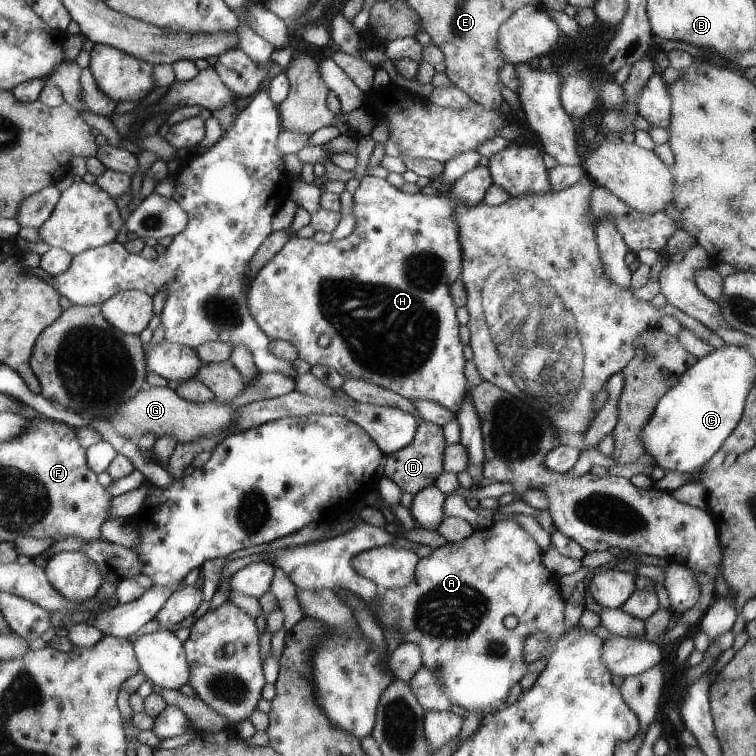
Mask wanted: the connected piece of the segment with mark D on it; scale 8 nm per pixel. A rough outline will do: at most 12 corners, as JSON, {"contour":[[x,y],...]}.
{"contour":[[419,420],[383,474],[413,496],[442,471],[442,428]]}

